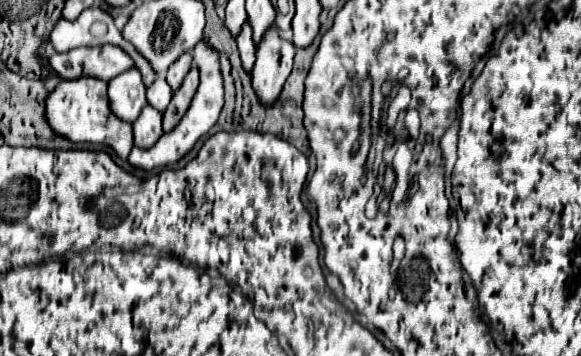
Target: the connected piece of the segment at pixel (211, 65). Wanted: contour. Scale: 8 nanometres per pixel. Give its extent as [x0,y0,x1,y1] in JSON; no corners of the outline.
[129,41,223,171]

